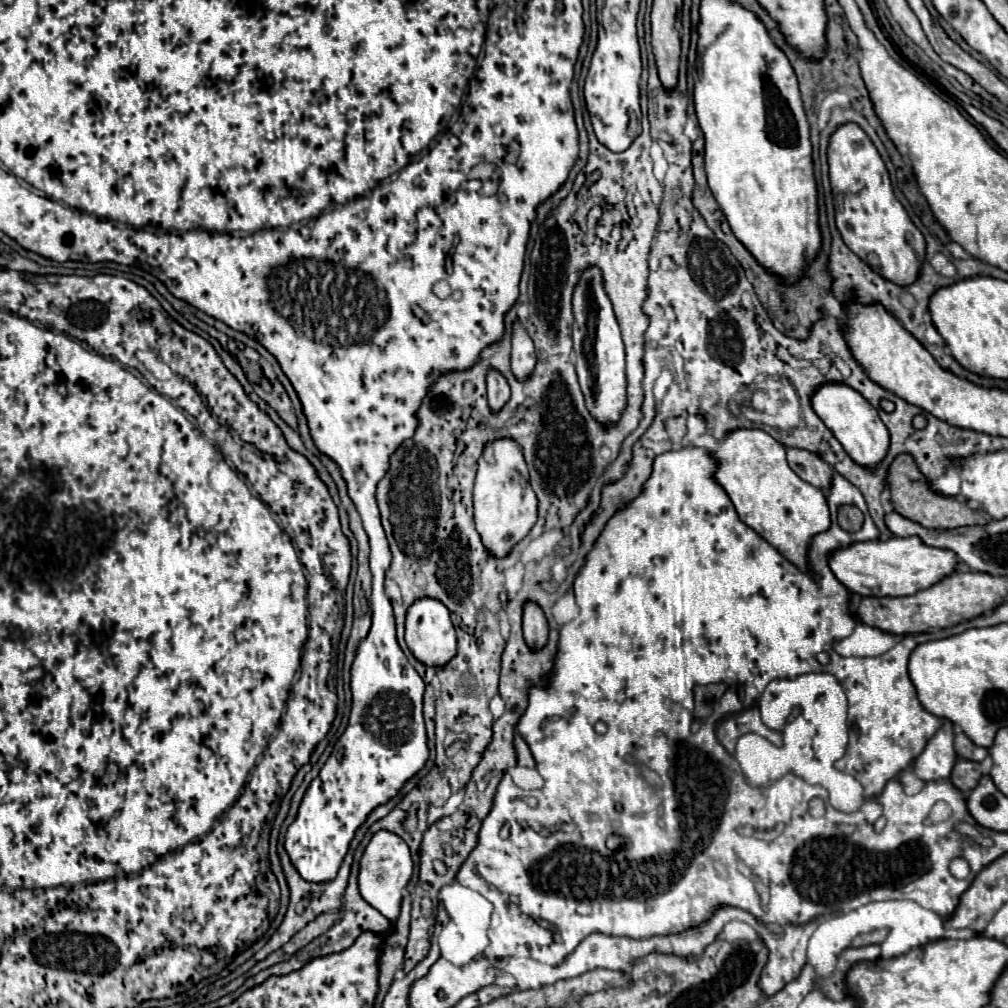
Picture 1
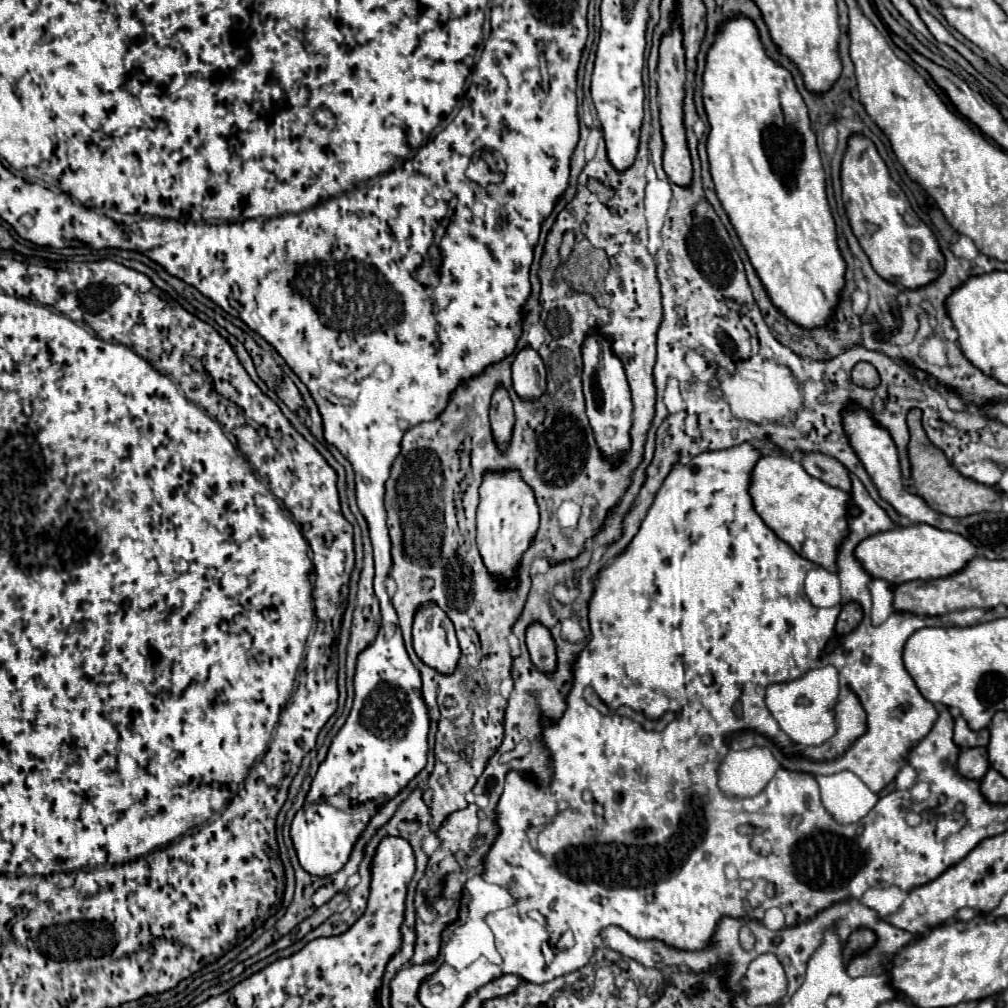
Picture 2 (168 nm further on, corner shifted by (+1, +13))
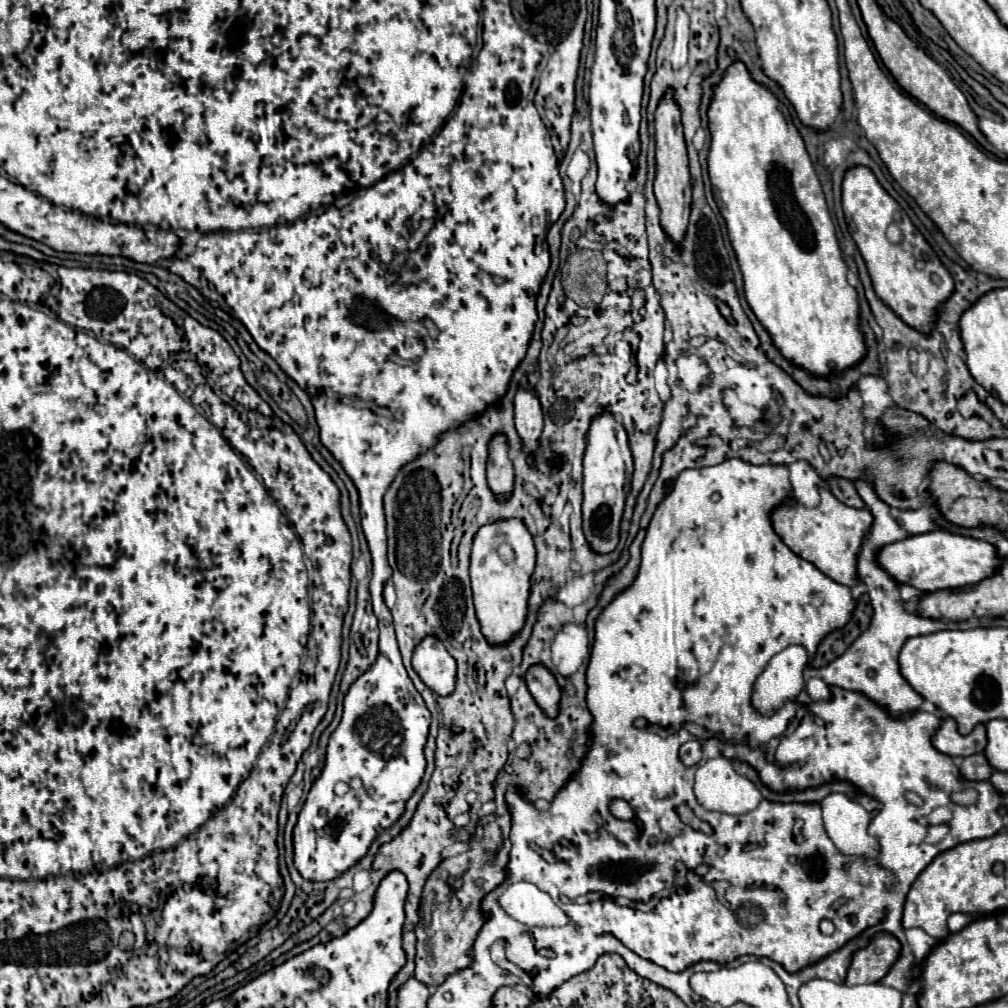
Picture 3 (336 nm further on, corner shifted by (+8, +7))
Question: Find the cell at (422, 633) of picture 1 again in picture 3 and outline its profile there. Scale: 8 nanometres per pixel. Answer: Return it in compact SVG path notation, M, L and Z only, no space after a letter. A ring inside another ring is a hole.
M426 635L414 649L412 667L438 695L450 695L456 681L456 661L434 635Z

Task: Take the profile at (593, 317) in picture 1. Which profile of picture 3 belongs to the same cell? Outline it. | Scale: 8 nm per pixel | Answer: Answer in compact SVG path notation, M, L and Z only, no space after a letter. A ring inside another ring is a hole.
M602 411L590 421L586 433L586 453L584 453L584 533L590 545L598 553L608 553L618 543L618 525L624 509L626 495L630 493L632 479L632 451L628 445L628 433L622 423L610 413Z

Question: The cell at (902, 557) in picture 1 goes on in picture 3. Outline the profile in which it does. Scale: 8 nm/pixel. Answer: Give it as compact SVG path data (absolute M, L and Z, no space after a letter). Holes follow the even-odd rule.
M934 529L922 535L908 535L902 541L884 545L876 553L876 561L878 567L886 571L894 581L912 585L924 593L972 585L974 581L982 581L986 573L994 573L994 565L1000 565L1000 559L994 553L994 545L942 529Z

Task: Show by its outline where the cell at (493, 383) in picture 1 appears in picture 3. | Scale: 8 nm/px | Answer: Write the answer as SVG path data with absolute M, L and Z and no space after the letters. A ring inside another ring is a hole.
M496 433L488 445L488 485L496 493L498 499L506 499L514 485L514 471L510 461L510 447L506 443L504 433Z

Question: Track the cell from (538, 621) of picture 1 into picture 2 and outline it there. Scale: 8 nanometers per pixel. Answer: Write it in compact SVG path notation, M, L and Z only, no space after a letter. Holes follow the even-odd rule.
M541 623L529 625L527 629L527 649L531 653L531 661L533 665L549 675L549 671L557 669L557 657L555 657L555 643L551 639L551 633L547 627L543 627Z

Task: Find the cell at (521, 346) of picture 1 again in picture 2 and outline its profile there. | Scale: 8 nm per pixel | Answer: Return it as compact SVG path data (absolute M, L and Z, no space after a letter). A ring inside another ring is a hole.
M531 347L517 353L513 361L515 393L525 401L533 401L537 399L537 395L541 395L541 391L545 391L545 383L547 383L547 371L539 353L533 351Z

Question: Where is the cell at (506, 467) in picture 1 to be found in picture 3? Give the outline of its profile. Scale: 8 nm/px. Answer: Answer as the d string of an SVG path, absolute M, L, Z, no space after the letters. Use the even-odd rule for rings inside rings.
M518 517L498 519L486 523L474 535L472 555L470 555L470 577L472 577L472 591L474 591L474 605L476 615L482 625L482 633L490 643L504 643L508 641L518 629L522 629L526 621L526 599L530 593L530 577L536 565L536 549L530 531L526 529L524 521ZM508 543L514 551L512 561L500 559L500 545Z

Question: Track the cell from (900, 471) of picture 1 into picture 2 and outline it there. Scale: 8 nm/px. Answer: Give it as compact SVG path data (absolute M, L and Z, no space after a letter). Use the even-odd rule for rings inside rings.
M911 409L907 417L907 425L911 431L909 441L909 461L911 461L911 475L915 479L917 495L921 495L931 509L949 515L949 517L969 517L983 511L1001 511L1001 495L987 485L981 485L969 477L963 477L943 455L941 449L937 449L925 435L921 427L921 411Z

